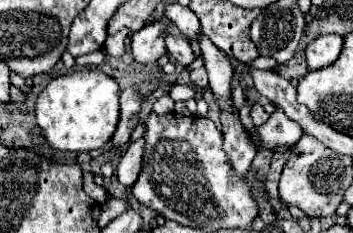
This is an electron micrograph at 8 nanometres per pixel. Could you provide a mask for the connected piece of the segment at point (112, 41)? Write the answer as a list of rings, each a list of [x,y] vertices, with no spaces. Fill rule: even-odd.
[[[122,29],[118,31],[116,35],[110,35],[106,39],[106,49],[108,49],[108,55],[112,57],[120,57],[124,53],[124,39],[129,36],[129,31],[127,29]]]

